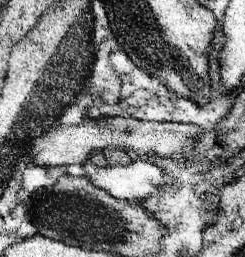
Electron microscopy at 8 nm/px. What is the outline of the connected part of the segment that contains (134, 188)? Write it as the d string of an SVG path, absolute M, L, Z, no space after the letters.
M146 158L132 160L130 164L114 166L96 166L90 160L82 164L86 168L86 178L98 188L106 190L114 198L136 200L156 192L166 178L158 166Z

